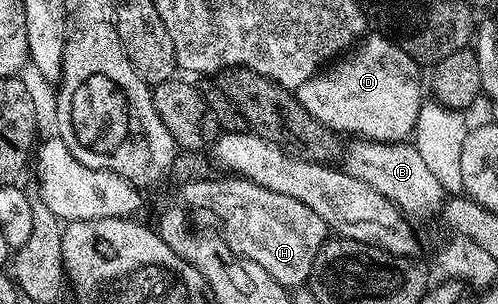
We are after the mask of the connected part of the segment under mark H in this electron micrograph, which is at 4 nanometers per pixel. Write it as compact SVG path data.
M223 177L227 178L199 178L196 182L185 183L182 205L192 211L204 210L219 220L233 212L242 214L243 230L250 236L232 237L237 252L253 260L253 264L261 264L277 284L288 288L302 287L310 279L317 252L329 237L325 220L321 220L313 208L305 208L301 200L281 196L281 192L269 192L269 188L258 186L248 178Z

